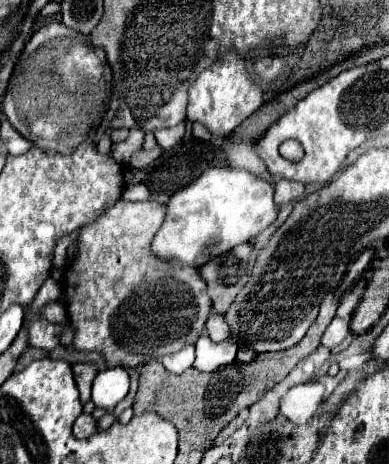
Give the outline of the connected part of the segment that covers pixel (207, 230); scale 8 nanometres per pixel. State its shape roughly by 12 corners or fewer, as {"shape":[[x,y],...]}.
{"shape":[[210,168],[174,192],[150,250],[200,268],[276,220],[274,186]]}

